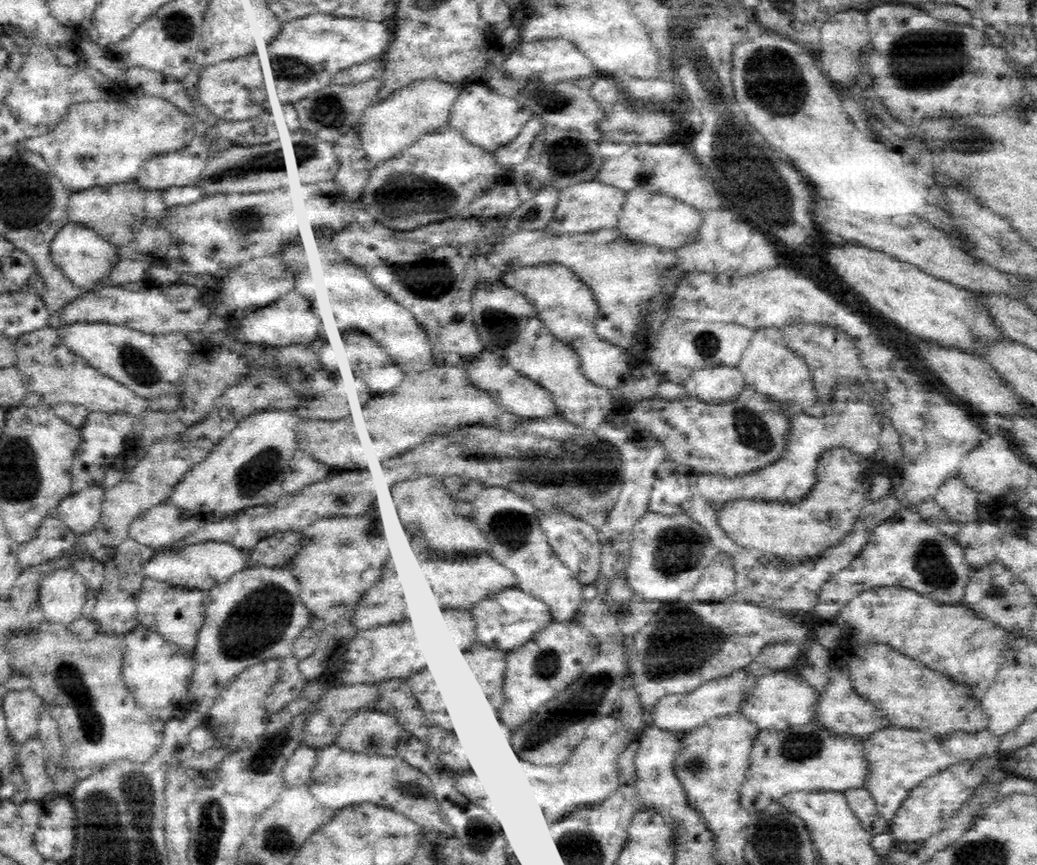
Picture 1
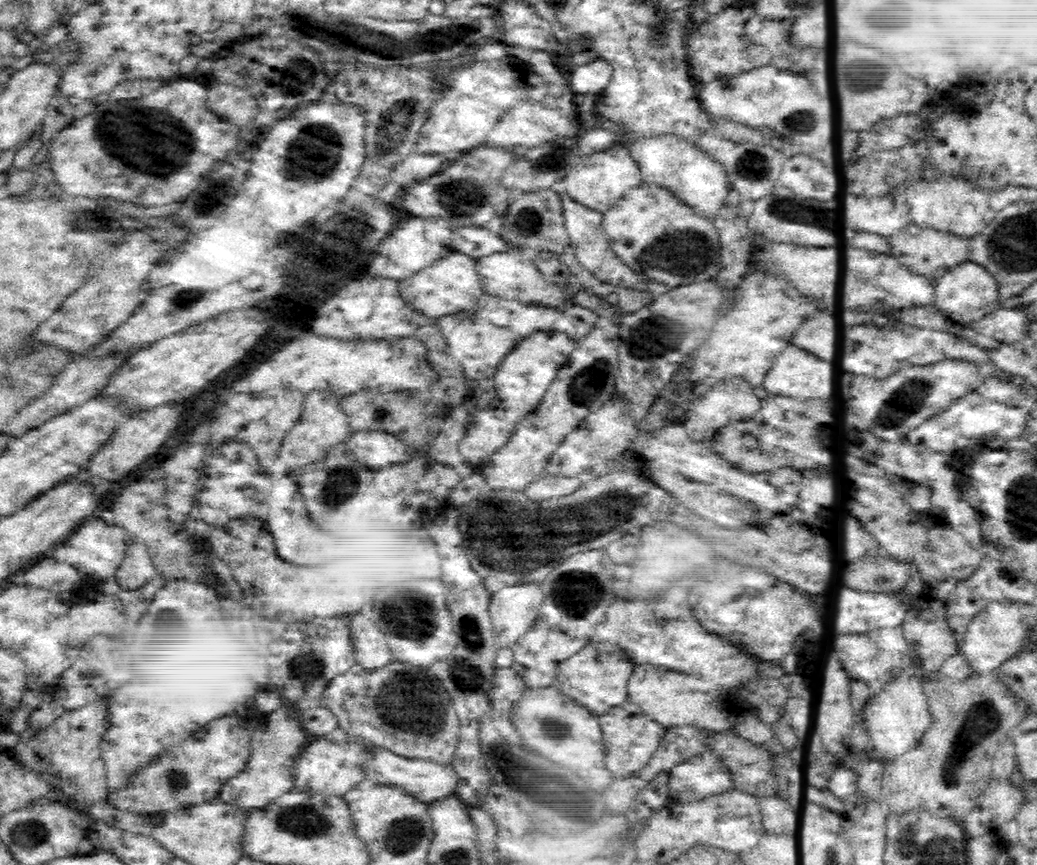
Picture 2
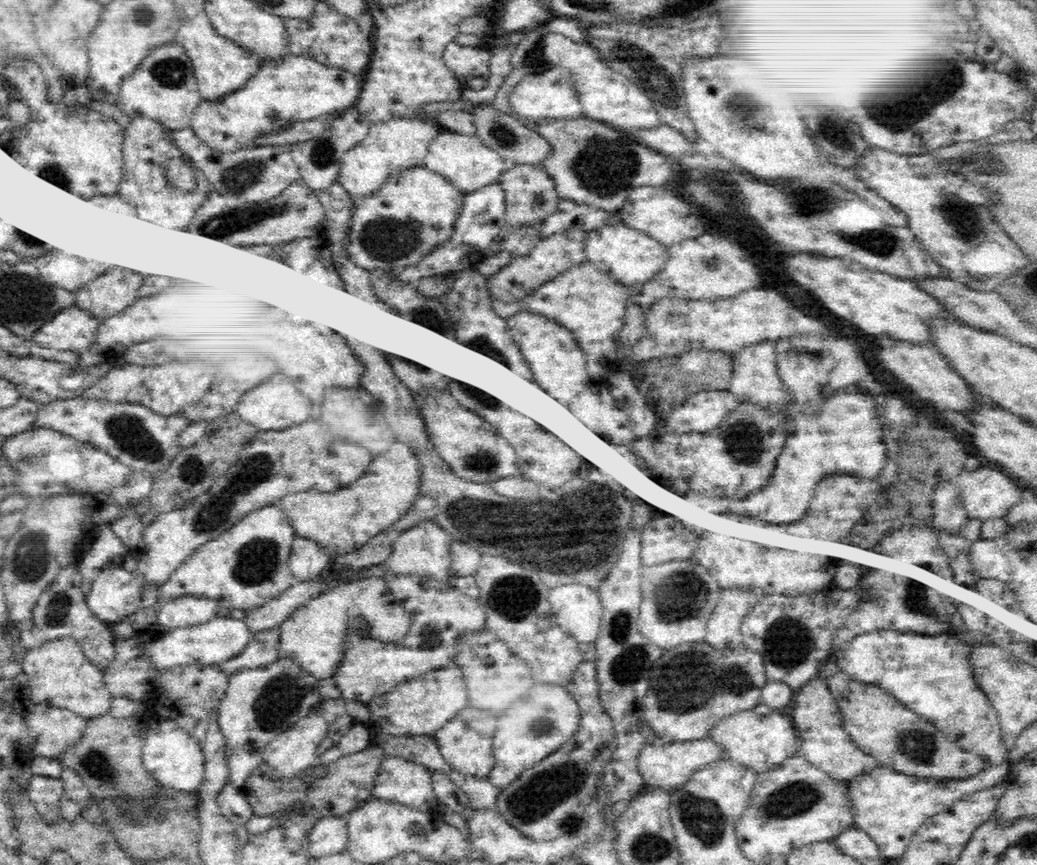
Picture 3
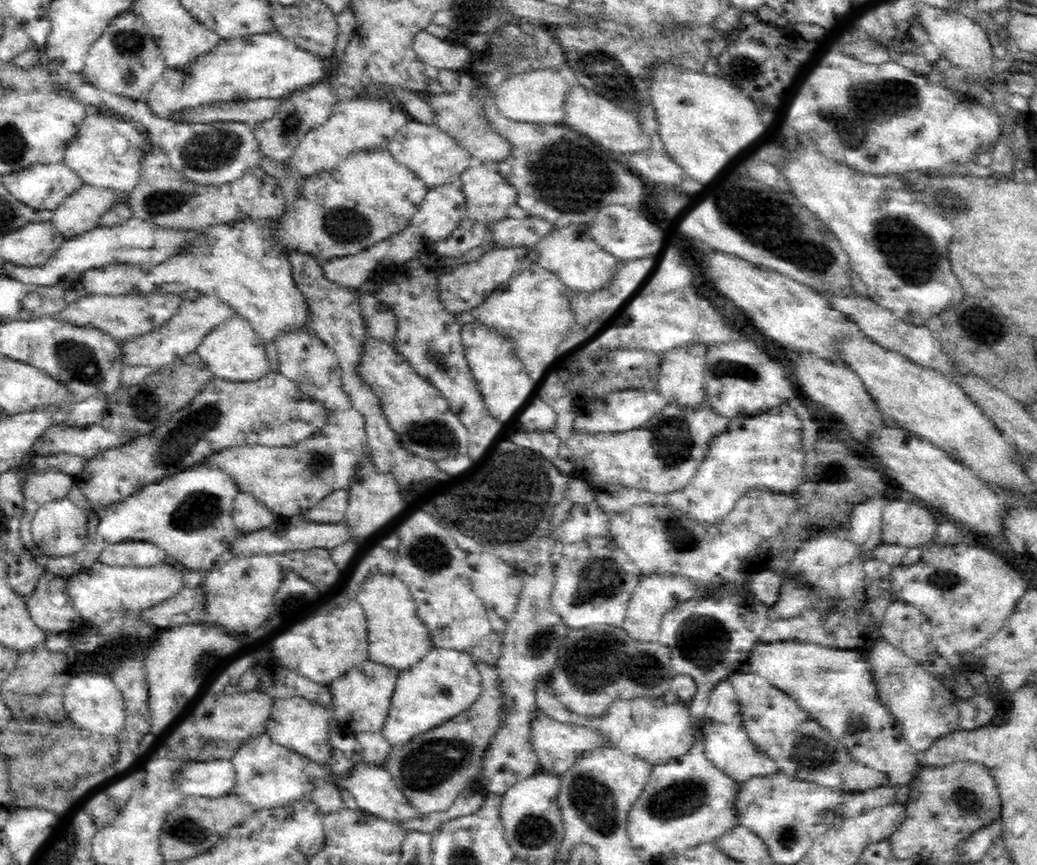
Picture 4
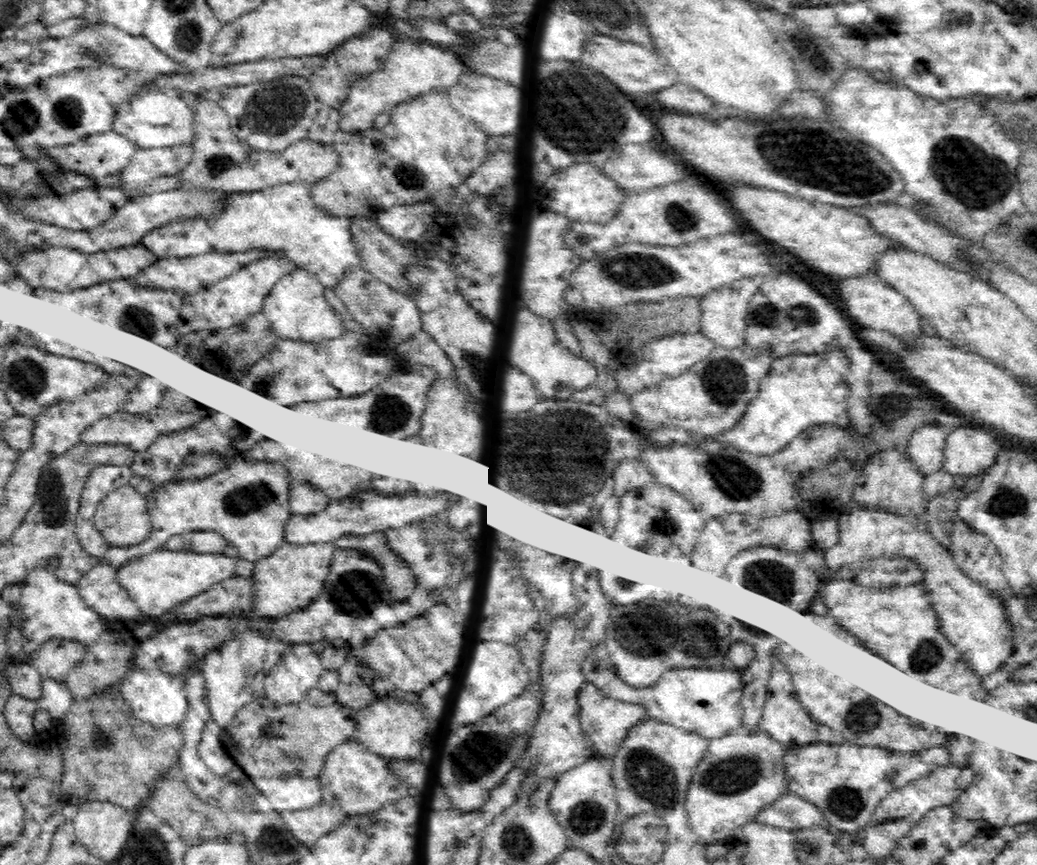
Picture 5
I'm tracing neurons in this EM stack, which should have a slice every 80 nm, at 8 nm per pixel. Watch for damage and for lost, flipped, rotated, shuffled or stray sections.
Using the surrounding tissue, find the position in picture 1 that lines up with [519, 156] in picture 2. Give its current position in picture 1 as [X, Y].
[571, 86]

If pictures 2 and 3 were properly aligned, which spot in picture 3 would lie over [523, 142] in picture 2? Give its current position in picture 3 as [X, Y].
[541, 119]

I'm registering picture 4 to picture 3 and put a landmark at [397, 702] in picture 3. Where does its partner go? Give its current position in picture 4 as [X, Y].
[301, 645]

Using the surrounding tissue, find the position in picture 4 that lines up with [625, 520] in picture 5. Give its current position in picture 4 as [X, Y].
[565, 567]

